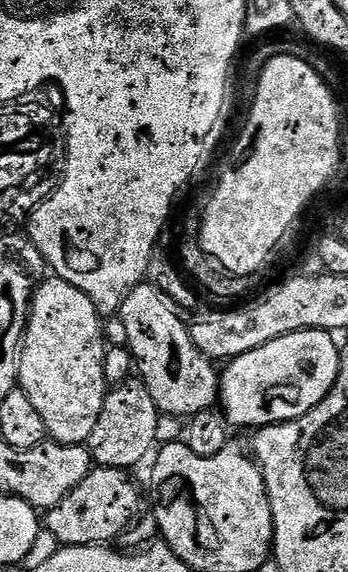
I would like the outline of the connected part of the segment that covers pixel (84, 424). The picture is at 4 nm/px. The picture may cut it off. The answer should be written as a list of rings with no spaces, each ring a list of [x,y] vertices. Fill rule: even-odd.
[[[61,279],[46,281],[35,288],[18,359],[18,385],[27,395],[42,393],[40,412],[47,434],[59,445],[86,445],[102,414],[108,396],[105,359],[108,343],[102,338],[102,321],[98,307],[88,294]]]

